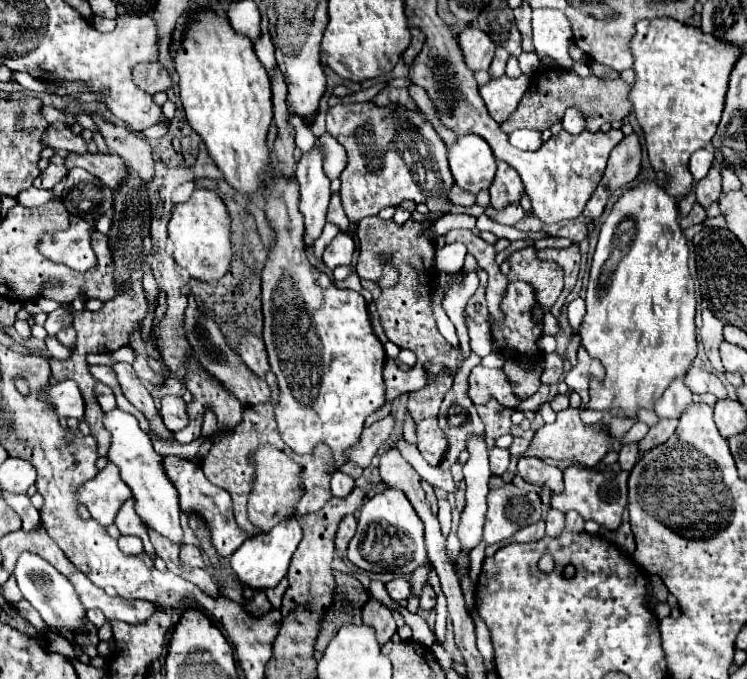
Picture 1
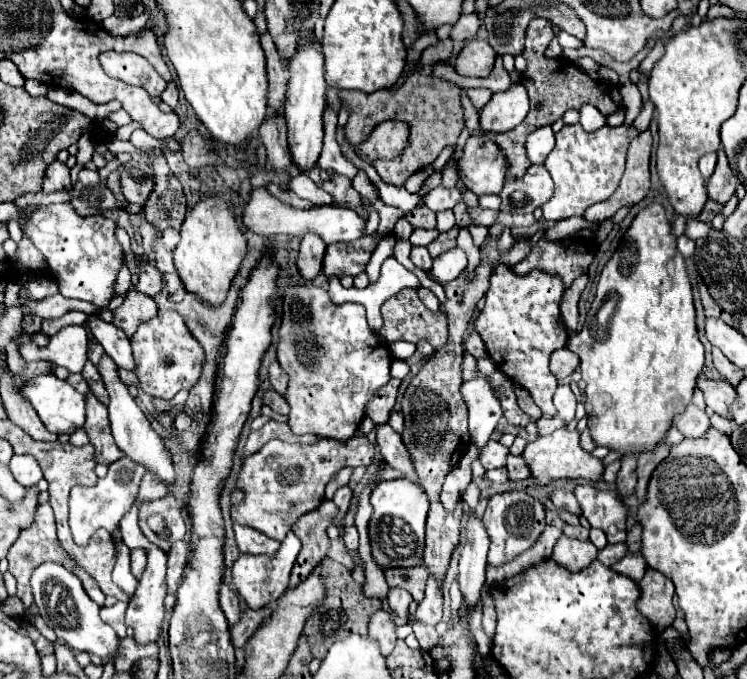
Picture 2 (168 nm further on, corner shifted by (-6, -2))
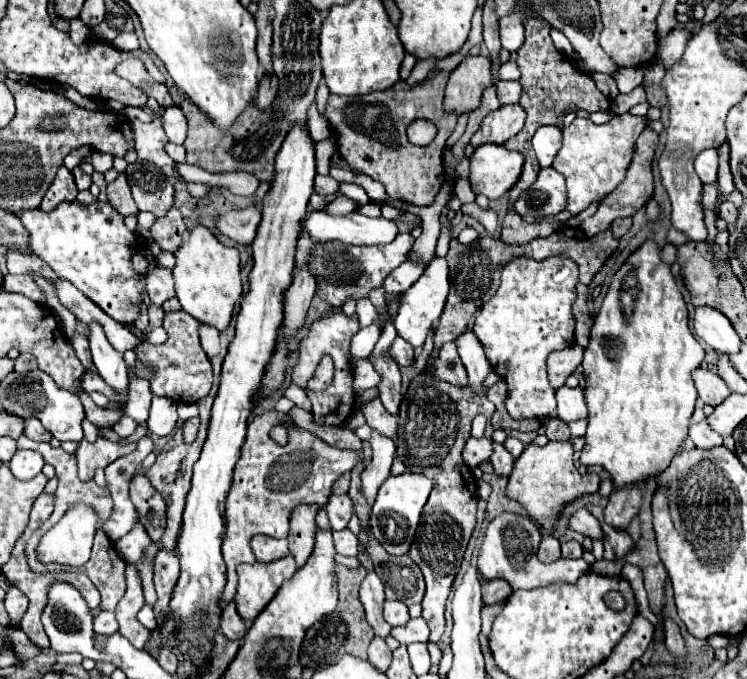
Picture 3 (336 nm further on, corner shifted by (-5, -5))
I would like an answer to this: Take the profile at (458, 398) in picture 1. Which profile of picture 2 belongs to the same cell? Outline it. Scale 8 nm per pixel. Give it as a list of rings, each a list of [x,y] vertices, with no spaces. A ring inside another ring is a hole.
[[[472,332],[472,334],[468,336],[468,340],[466,340],[466,350],[468,350],[476,360],[480,360],[480,358],[486,358],[486,356],[488,356],[486,346],[482,344],[482,338],[478,336],[478,332]]]

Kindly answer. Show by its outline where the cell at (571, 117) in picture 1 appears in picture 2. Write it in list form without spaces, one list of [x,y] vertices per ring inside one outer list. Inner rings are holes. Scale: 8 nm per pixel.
[[[582,106],[580,108],[580,124],[586,132],[592,132],[592,130],[602,128],[606,124],[606,118],[594,106]]]

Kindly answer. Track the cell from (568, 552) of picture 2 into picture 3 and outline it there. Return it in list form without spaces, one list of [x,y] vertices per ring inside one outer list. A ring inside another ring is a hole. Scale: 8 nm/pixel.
[[[501,513],[487,527],[483,545],[479,549],[477,567],[485,579],[505,579],[513,591],[543,587],[543,585],[557,583],[557,581],[573,583],[583,573],[589,571],[589,565],[583,559],[565,559],[563,557],[563,559],[559,559],[559,563],[557,561],[551,565],[541,563],[537,559],[539,541],[541,541],[539,527],[531,519],[525,519],[523,515],[515,515],[515,513]]]

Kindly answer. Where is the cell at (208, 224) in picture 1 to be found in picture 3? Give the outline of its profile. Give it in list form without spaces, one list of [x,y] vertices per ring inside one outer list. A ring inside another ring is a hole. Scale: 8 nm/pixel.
[[[199,225],[191,231],[189,239],[175,253],[177,265],[173,269],[177,299],[185,313],[193,315],[197,321],[215,327],[217,331],[227,331],[233,307],[243,295],[243,281],[239,275],[239,251],[225,247],[215,239],[215,235]]]

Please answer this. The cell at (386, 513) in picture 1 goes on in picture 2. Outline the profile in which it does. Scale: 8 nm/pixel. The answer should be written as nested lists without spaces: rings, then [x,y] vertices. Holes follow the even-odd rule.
[[[398,478],[392,482],[380,482],[372,496],[370,504],[374,514],[368,524],[368,536],[372,546],[374,562],[380,568],[412,568],[422,564],[424,552],[424,528],[428,514],[428,498],[418,484]]]

